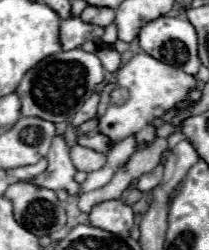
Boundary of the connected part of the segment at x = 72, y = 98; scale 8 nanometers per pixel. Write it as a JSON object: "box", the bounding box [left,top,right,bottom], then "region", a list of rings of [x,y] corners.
{"box":[16,49,104,123],"region":[[[72,49],[50,55],[48,59],[32,67],[16,87],[16,93],[22,101],[22,115],[42,117],[52,123],[68,123],[70,117],[74,117],[74,113],[82,107],[82,101],[86,101],[86,97],[90,97],[90,93],[102,81],[104,69],[94,53],[88,53],[84,49]]]}

